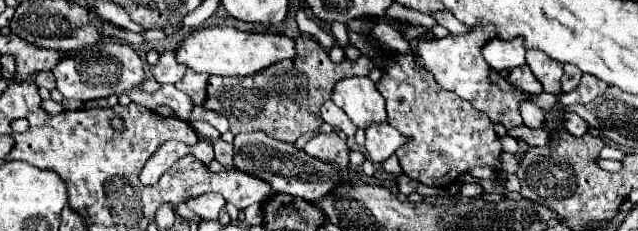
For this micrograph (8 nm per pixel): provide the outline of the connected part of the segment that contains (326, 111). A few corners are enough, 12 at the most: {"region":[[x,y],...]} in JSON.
{"region":[[333,100],[321,106],[321,118],[355,136],[357,126]]}

